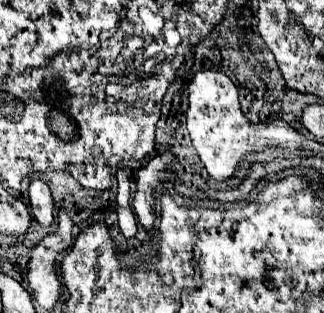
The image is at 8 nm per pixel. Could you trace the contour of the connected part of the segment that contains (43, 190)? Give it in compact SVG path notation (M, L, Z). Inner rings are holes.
M31 181L29 199L31 199L31 213L33 213L35 221L45 227L51 225L53 211L55 211L55 199L51 195L51 189L43 181Z

